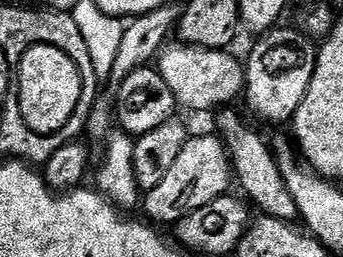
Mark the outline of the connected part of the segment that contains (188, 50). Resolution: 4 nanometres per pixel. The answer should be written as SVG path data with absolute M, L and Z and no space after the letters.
M167 44L159 51L156 68L164 76L172 96L176 96L179 107L185 110L211 110L229 107L246 88L246 66L238 63L226 50L210 50L207 46Z

